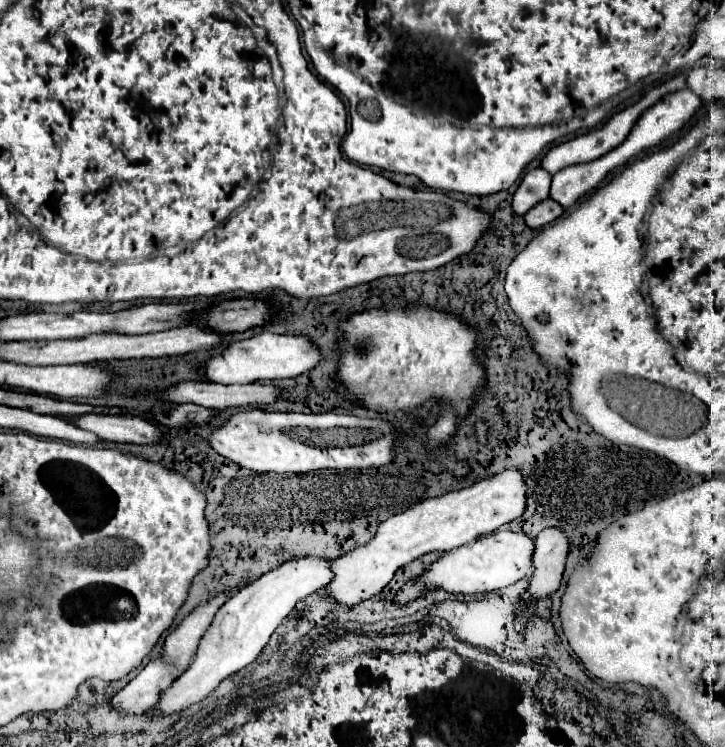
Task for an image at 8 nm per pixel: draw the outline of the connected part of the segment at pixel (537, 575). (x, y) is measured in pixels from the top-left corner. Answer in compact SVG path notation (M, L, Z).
M546 528L536 536L534 572L528 576L530 586L522 596L526 602L548 596L558 590L566 558L570 552L570 540L558 528Z

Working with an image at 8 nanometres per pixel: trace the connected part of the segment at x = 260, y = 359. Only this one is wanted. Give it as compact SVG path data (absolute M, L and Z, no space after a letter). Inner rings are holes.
M262 332L250 340L232 342L224 350L224 354L210 358L210 362L206 364L206 376L210 382L220 382L220 384L248 384L256 380L296 378L316 368L320 360L322 360L322 350L306 336L276 336L270 332Z

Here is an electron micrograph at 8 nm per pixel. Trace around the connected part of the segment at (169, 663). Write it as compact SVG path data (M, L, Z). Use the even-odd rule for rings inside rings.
M230 592L226 594L216 594L214 598L210 598L206 604L198 606L194 612L190 612L166 638L164 638L164 646L162 646L162 654L152 658L144 670L130 680L116 696L114 696L114 704L126 712L126 714L140 714L146 708L150 708L152 704L156 704L158 694L162 694L162 690L168 690L172 686L172 682L176 678L180 678L180 674L190 666L190 662L194 660L194 654L198 652L198 642L202 640L202 634L206 634L210 622L214 620L214 614L228 602L228 598L232 598Z

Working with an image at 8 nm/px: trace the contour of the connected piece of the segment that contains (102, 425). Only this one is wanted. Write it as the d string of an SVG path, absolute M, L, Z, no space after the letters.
M86 414L82 418L72 418L72 424L98 434L106 442L126 442L126 444L158 444L164 434L154 424L138 416L100 416Z

